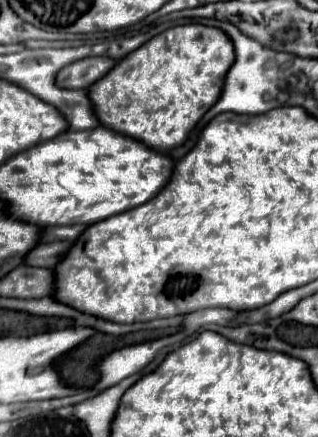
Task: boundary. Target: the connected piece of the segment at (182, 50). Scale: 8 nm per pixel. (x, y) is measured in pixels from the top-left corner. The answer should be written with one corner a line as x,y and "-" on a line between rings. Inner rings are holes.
196,23
182,25
152,37
142,47
122,57
114,65
114,69
110,69
110,73
100,77
96,85
90,85
86,91
98,121
102,121
100,125
124,133
128,137
136,137
136,141
142,141
146,147
154,151
168,153
170,149
180,147
186,141
188,133
196,127
202,115
218,101
224,85
224,75
228,73
232,63
234,63
234,45
226,37
226,33

